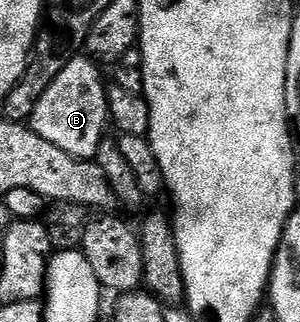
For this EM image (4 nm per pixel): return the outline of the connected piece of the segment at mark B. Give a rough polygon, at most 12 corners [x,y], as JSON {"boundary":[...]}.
{"boundary":[[75,54],[28,126],[77,159],[98,158],[110,102],[103,68]]}

